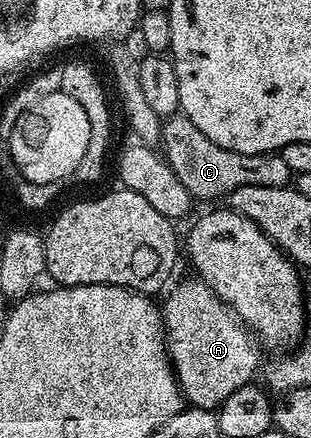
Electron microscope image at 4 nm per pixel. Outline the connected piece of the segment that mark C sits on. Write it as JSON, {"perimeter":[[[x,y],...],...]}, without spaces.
{"perimeter":[[[176,112],[164,121],[163,131],[159,137],[162,157],[166,158],[169,168],[177,176],[180,187],[186,190],[192,199],[219,198],[226,199],[237,188],[246,185],[261,185],[265,188],[286,186],[292,181],[293,175],[289,164],[285,164],[282,153],[242,154],[229,148],[221,148],[193,124],[181,112]]]}

